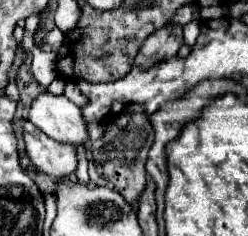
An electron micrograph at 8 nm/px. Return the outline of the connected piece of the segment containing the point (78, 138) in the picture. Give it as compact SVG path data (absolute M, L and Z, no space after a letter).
M40 93L32 107L30 107L30 117L28 117L38 129L42 129L48 137L52 137L58 143L68 143L68 145L86 145L88 141L88 123L82 117L82 109L76 107L68 97L60 95L54 97L50 93Z

